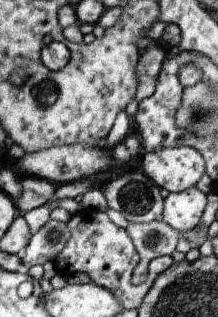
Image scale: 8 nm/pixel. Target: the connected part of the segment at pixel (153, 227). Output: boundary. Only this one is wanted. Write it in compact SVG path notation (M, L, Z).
M163 220L141 224L129 222L125 230L128 235L132 235L132 239L136 239L136 251L140 251L144 263L150 263L160 256L171 255L180 235Z

